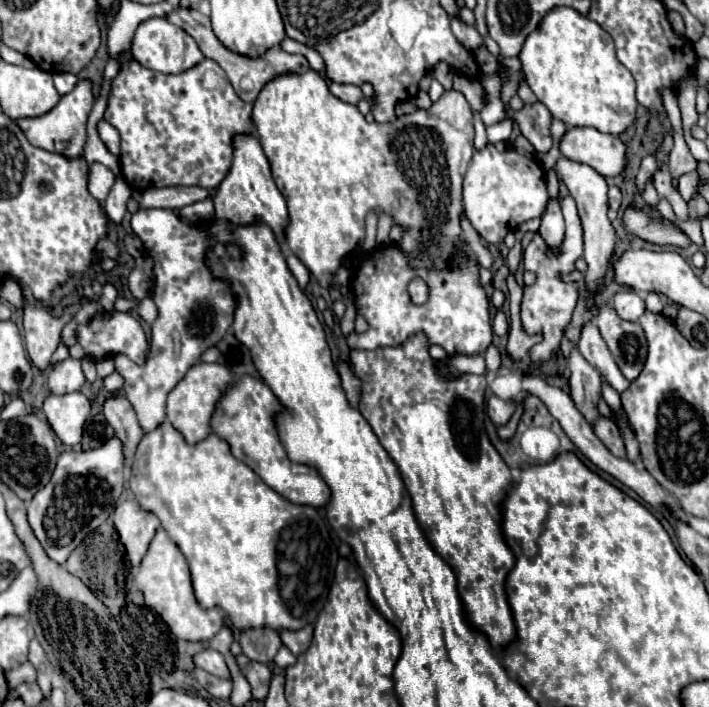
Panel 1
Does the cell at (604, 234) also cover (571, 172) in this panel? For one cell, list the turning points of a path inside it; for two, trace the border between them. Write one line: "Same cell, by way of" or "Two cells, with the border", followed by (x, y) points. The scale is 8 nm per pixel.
Same cell, by way of (597, 198)

